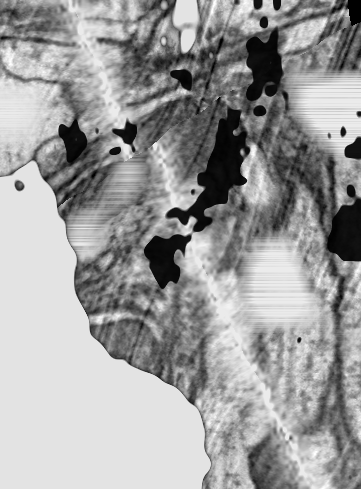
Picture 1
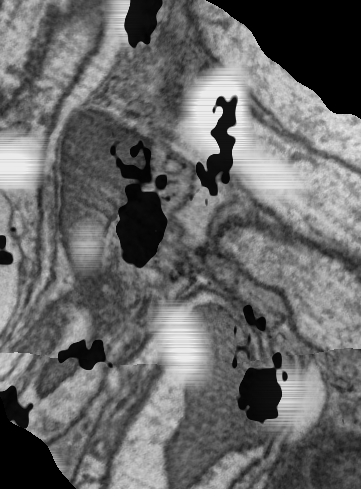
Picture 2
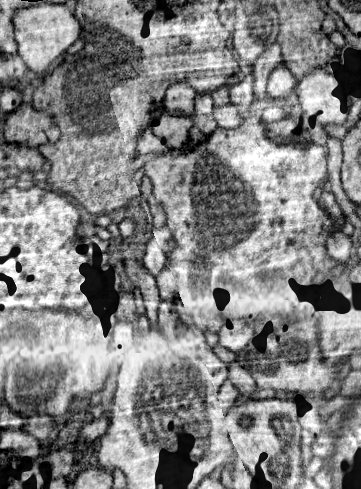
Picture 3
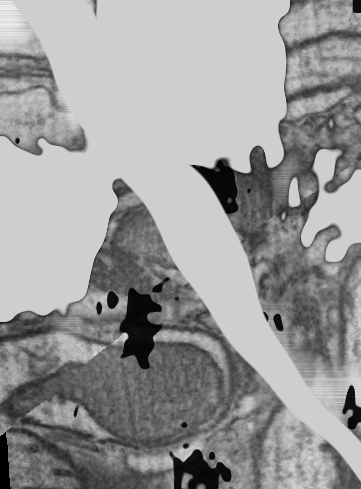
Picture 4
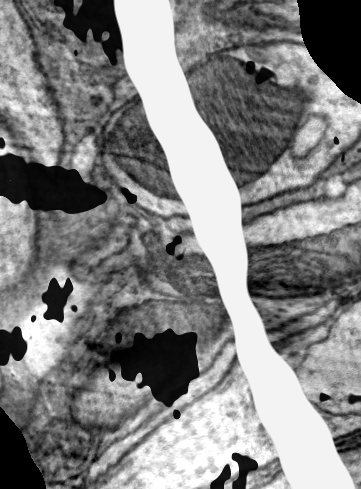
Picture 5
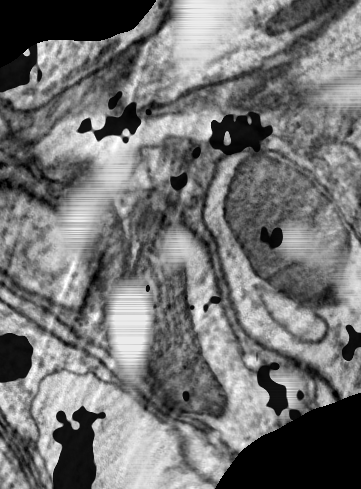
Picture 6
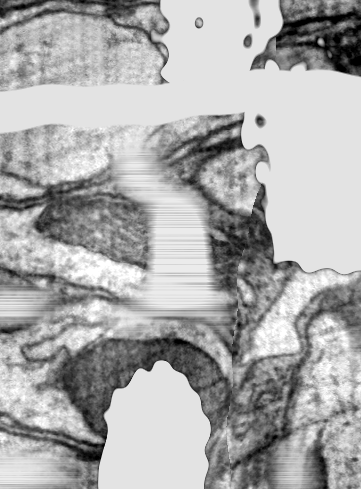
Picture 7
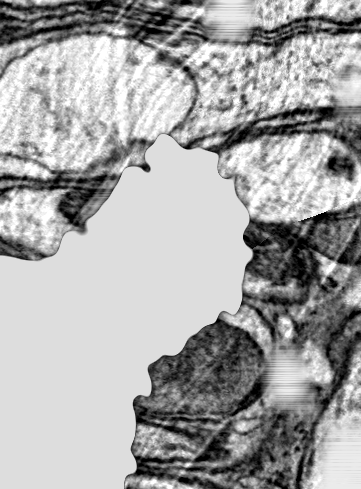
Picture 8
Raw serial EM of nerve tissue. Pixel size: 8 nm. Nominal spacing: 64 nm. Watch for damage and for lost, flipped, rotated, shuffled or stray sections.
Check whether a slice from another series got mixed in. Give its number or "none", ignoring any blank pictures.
3

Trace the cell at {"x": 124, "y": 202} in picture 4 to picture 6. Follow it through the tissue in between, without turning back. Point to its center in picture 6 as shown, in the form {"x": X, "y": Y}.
{"x": 43, "y": 317}

